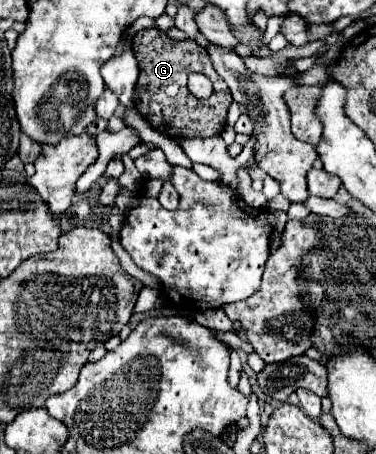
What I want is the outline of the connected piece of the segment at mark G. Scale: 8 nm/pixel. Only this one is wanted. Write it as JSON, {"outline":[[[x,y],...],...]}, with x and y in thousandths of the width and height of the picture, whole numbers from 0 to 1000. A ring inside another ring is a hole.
{"outline":[[[375,64],[354,81],[354,121],[375,156],[354,231],[407,284],[455,306],[577,302],[593,293],[604,240],[620,218],[609,192],[598,192],[598,178],[566,152],[545,104],[524,99],[519,90],[465,90],[423,64]],[[508,156],[535,156],[566,178],[572,200],[556,218],[524,218],[503,205],[497,170]]]}

